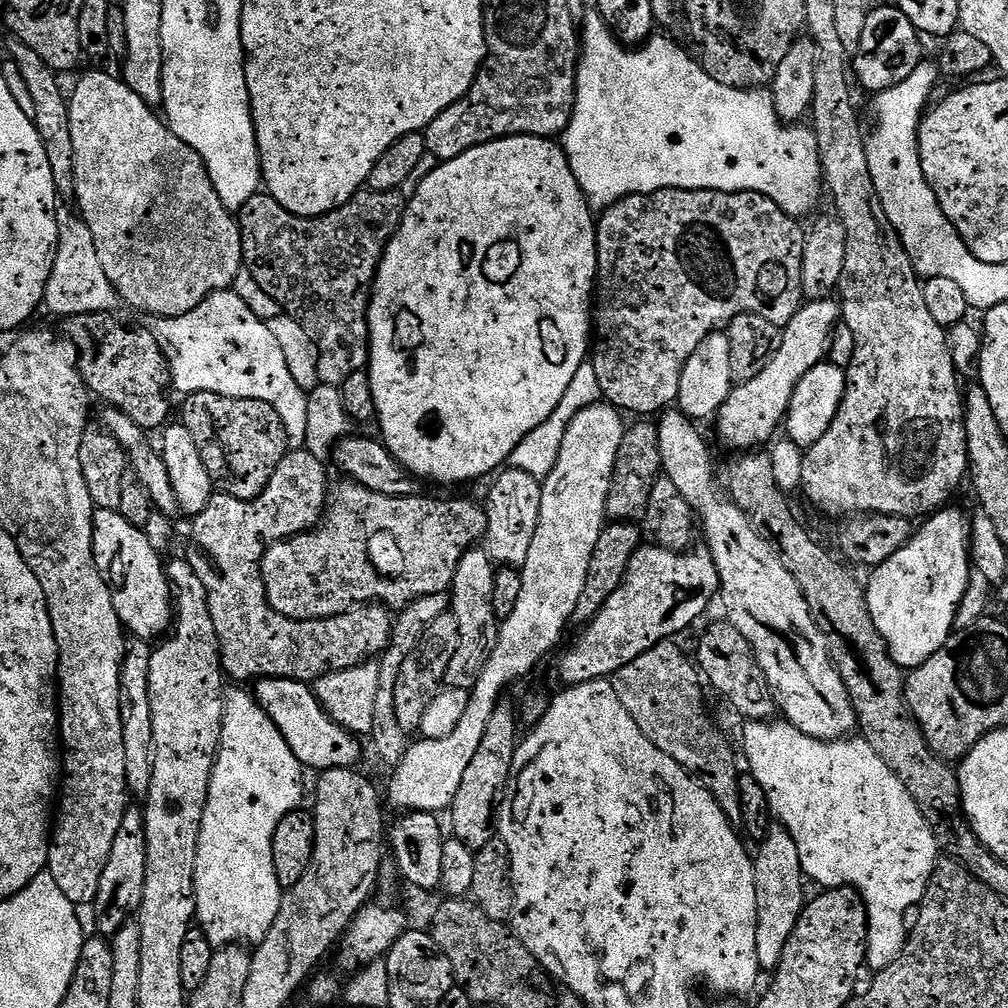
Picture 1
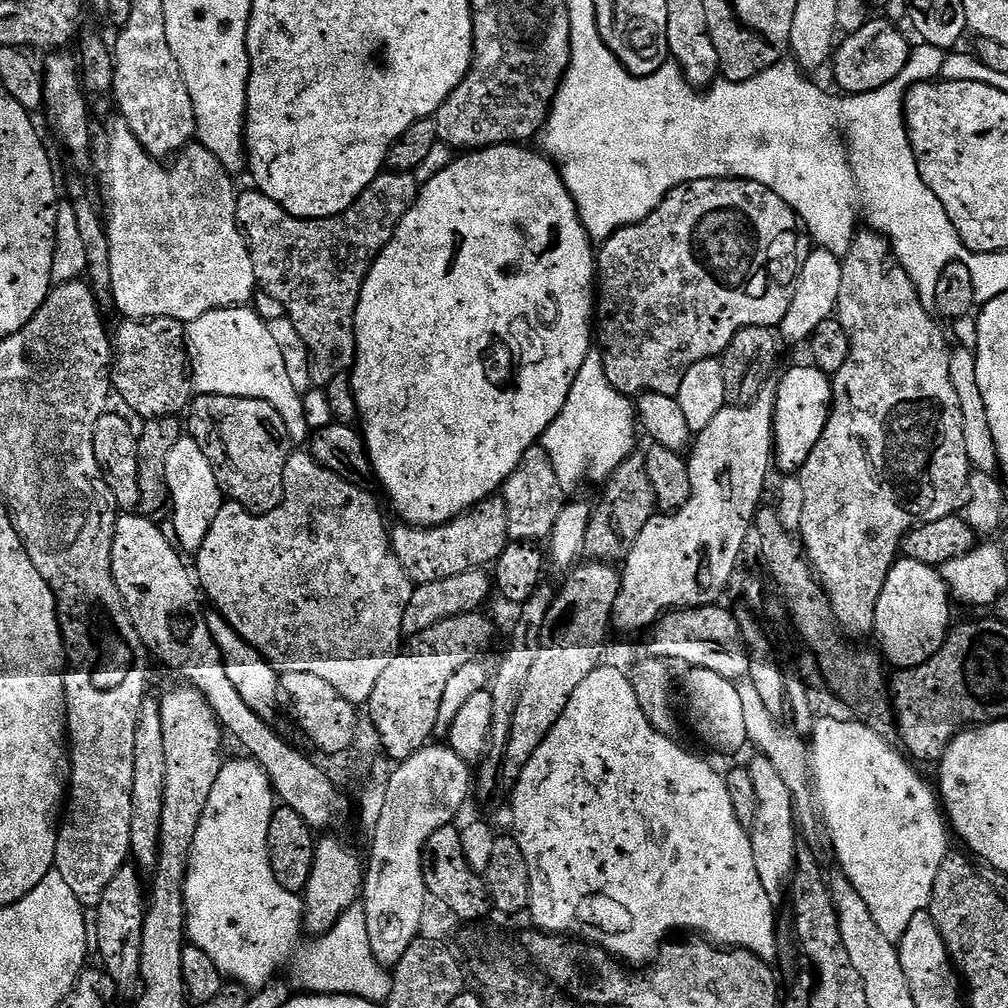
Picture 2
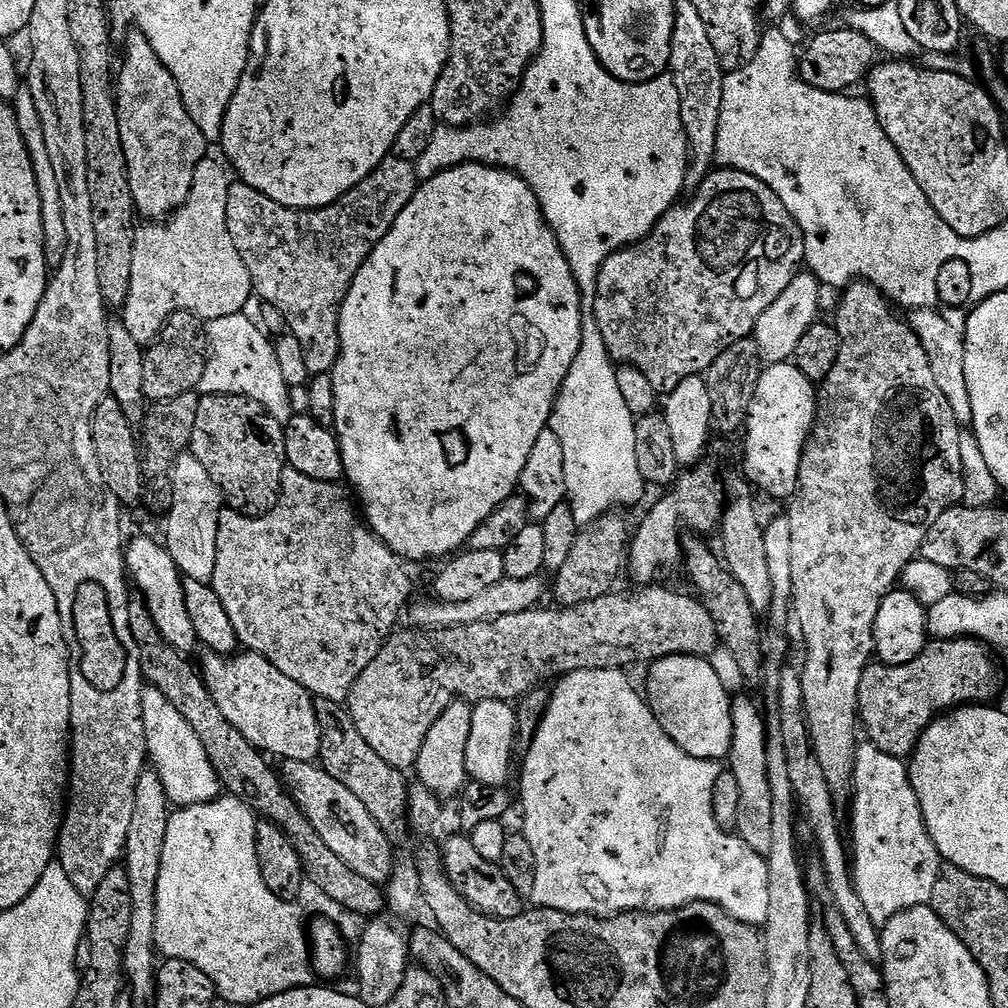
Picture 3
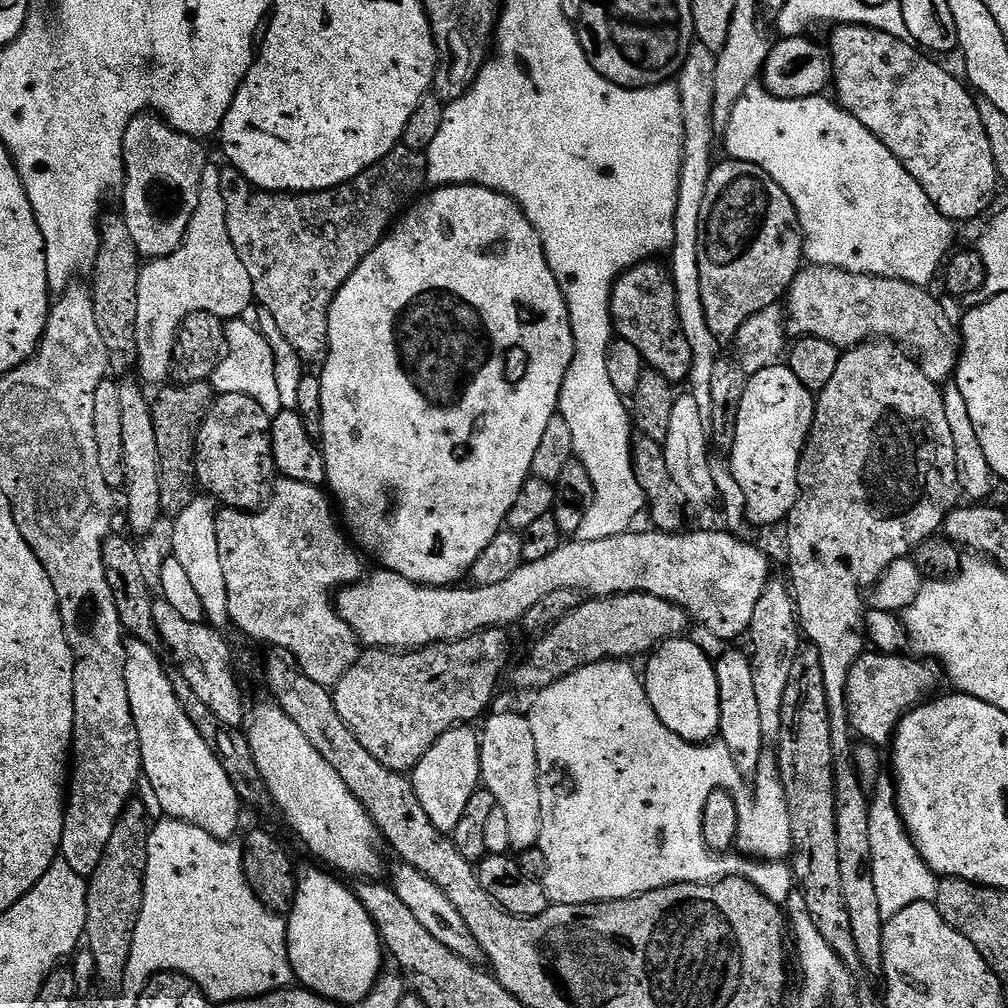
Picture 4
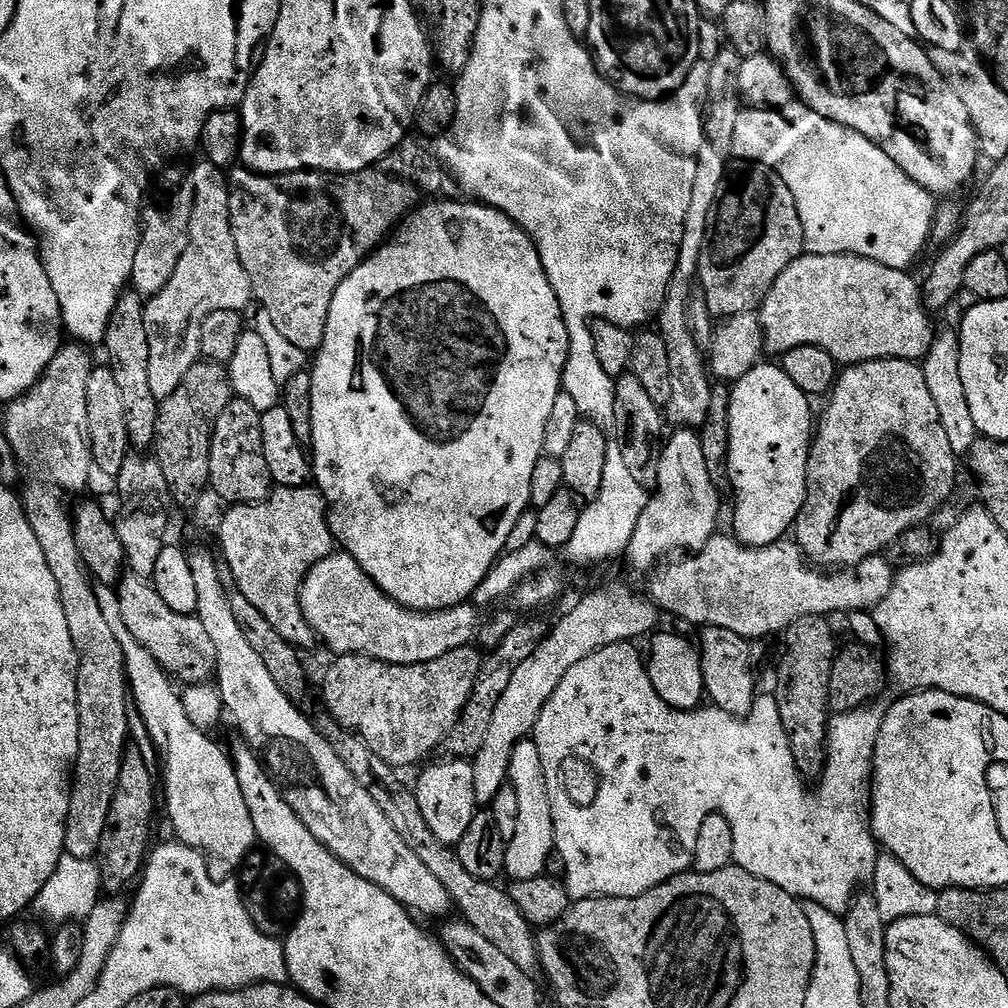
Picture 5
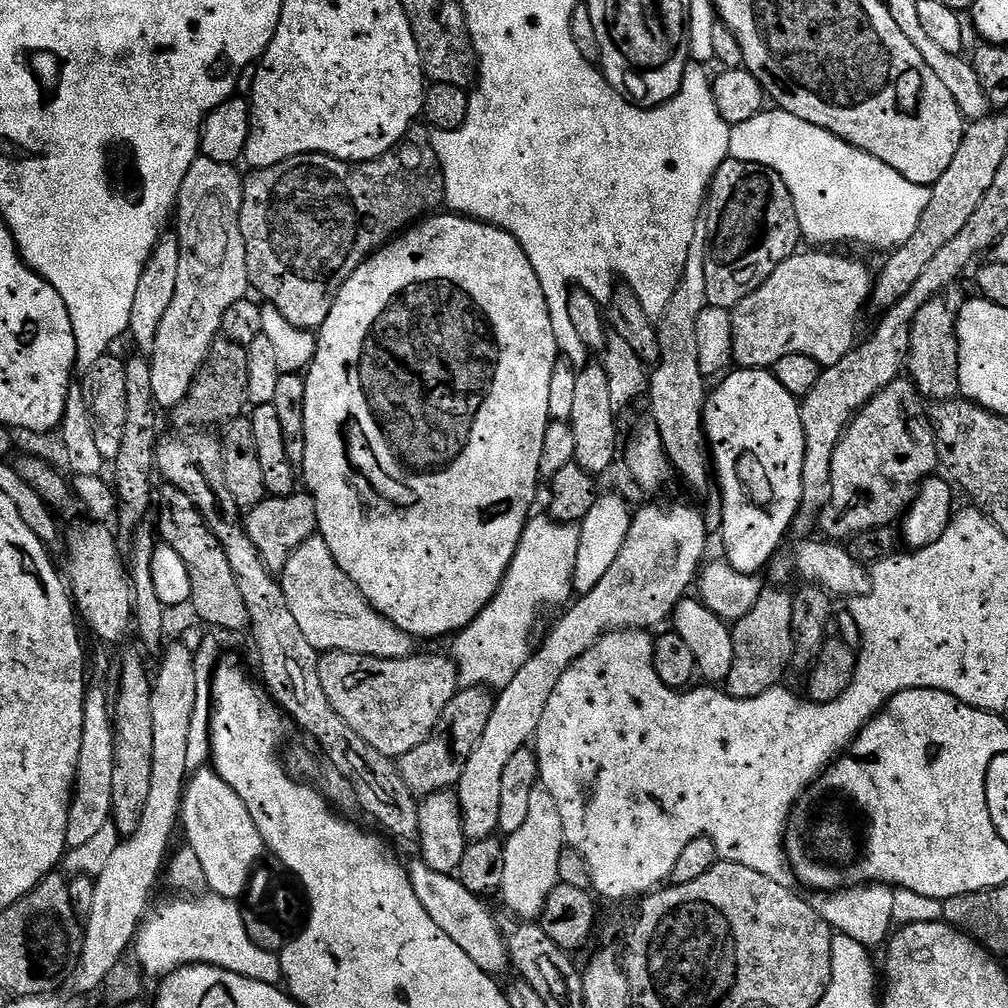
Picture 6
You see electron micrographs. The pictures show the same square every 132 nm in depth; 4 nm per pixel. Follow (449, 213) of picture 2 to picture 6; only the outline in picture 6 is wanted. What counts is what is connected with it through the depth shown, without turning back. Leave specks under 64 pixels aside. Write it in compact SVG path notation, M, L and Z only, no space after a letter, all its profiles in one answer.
M432 214L407 229L403 234L391 239L379 252L370 256L358 270L342 286L332 303L330 318L318 329L316 353L312 363L306 369L306 458L302 469L302 480L312 497L316 507L316 526L318 534L330 546L330 554L334 554L334 562L342 566L342 574L358 586L360 593L371 602L374 610L390 621L398 630L406 630L417 641L436 640L439 636L451 637L468 628L482 610L494 598L502 583L504 575L518 550L519 540L527 526L530 514L530 504L534 502L535 490L542 483L540 463L542 462L542 442L546 438L546 430L550 423L550 374L554 374L554 366L558 362L558 349L554 338L554 326L550 323L550 306L546 306L546 294L542 294L542 282L538 282L538 274L534 274L534 266L530 266L530 258L518 246L518 242L509 232L495 228L493 224L485 224L482 220L469 220L459 214Z

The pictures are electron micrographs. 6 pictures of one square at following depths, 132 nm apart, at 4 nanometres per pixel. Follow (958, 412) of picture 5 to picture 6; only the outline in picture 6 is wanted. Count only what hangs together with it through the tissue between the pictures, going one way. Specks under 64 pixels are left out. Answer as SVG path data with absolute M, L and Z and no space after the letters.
M944 298L926 302L914 318L906 372L916 385L916 391L921 397L928 399L929 396L929 401L954 400L961 395L962 386L958 382L956 312Z

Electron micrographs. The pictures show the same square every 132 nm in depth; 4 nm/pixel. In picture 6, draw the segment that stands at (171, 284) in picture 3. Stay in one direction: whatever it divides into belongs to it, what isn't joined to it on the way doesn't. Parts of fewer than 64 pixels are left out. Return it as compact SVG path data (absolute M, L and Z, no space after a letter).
M200 156L190 170L186 170L186 179L180 183L174 209L174 235L180 239L178 286L174 286L174 302L170 302L170 310L166 310L162 326L158 326L158 338L154 338L154 350L150 353L150 386L154 386L154 398L161 409L175 408L190 394L199 368L206 362L212 344L221 335L220 327L226 310L230 310L234 302L245 299L250 292L246 242L240 225L244 193L244 176L240 170L239 167Z

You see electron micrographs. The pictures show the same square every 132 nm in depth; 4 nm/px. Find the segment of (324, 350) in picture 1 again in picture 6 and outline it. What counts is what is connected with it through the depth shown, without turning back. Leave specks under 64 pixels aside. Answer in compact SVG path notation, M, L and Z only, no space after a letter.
M414 126L391 152L382 154L373 160L364 160L360 164L353 164L347 160L335 160L332 156L323 156L317 152L302 154L294 158L286 158L286 162L278 162L269 168L252 170L244 176L244 193L242 194L242 238L246 242L246 266L248 267L248 282L251 291L261 301L267 302L286 317L286 319L299 328L318 330L330 318L332 303L336 295L342 290L345 282L352 277L354 270L367 262L370 256L379 252L389 240L401 235L405 230L413 227L417 222L425 219L429 214L437 211L436 207L444 204L444 171L438 162L438 154L432 145L432 137L427 127Z

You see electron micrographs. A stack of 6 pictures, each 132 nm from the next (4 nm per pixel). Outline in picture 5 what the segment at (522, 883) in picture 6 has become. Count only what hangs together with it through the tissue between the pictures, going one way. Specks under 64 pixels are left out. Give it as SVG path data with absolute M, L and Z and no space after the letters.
M535 739L519 740L514 746L514 754L510 754L508 784L518 798L518 827L514 830L514 838L506 841L508 849L504 871L509 877L513 876L513 881L519 882L545 875L548 860L556 847L554 814L550 810L546 774L542 770L542 758Z

